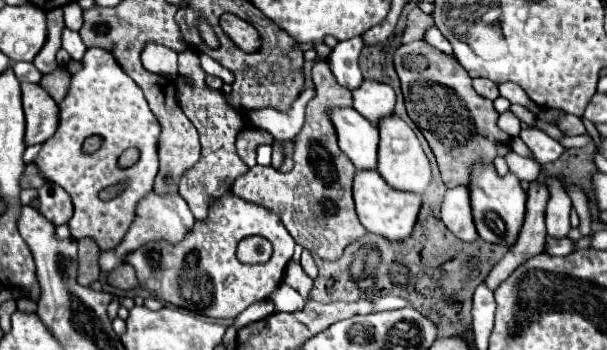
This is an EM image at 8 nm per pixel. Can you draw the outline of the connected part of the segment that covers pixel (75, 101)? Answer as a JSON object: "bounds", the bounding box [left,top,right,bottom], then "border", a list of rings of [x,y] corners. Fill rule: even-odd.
{"bounds":[33,49,159,251],"border":[[[87,49],[81,63],[83,67],[71,75],[67,95],[59,103],[59,129],[43,143],[33,163],[45,181],[57,183],[71,195],[75,207],[75,213],[67,223],[71,237],[91,237],[102,251],[106,251],[119,245],[135,217],[135,205],[153,189],[159,167],[155,153],[159,123],[151,113],[143,91],[127,77],[119,63],[113,61],[109,51]],[[91,135],[99,135],[103,143],[95,153],[83,153],[83,143]],[[129,147],[137,147],[141,157],[133,167],[119,169],[117,159]],[[115,185],[123,185],[123,191],[111,201],[101,201],[99,191]]]}

